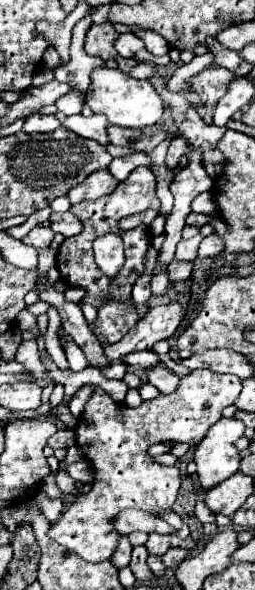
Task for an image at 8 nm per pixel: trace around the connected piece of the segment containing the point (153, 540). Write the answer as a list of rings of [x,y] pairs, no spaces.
[[[151,533],[149,535],[149,541],[145,543],[147,551],[151,555],[165,555],[169,547],[183,547],[186,549],[192,549],[196,546],[196,542],[193,539],[187,539],[187,541],[181,541],[177,535],[155,535]]]

